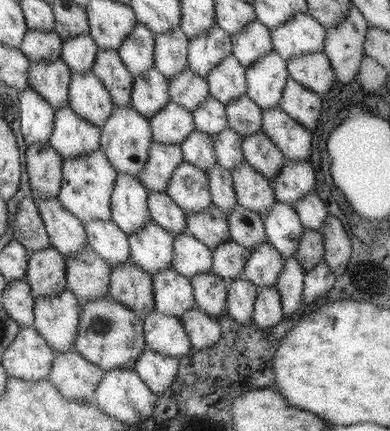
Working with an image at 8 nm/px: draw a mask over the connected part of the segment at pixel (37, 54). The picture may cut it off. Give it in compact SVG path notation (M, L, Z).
M28 28L20 48L30 61L54 61L62 57L62 38L54 30L34 30Z

